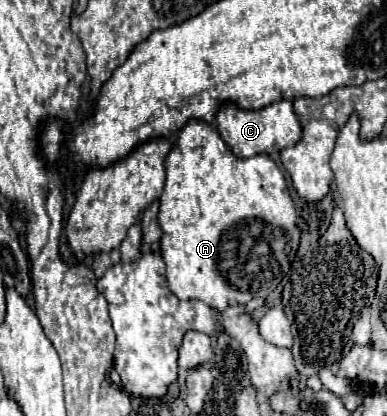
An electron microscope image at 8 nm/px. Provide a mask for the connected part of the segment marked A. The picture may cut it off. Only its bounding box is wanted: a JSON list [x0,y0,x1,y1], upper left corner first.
[159,119,299,311]

